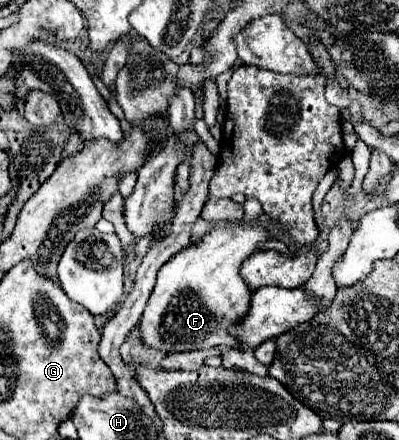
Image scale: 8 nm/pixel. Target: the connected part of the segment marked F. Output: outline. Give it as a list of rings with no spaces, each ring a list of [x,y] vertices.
[[[229,222],[209,230],[201,242],[183,248],[159,274],[155,290],[139,322],[147,346],[163,352],[201,350],[211,346],[241,348],[231,328],[243,322],[251,306],[251,288],[239,274],[245,258],[259,252],[259,244],[273,240],[273,230],[249,222]]]

